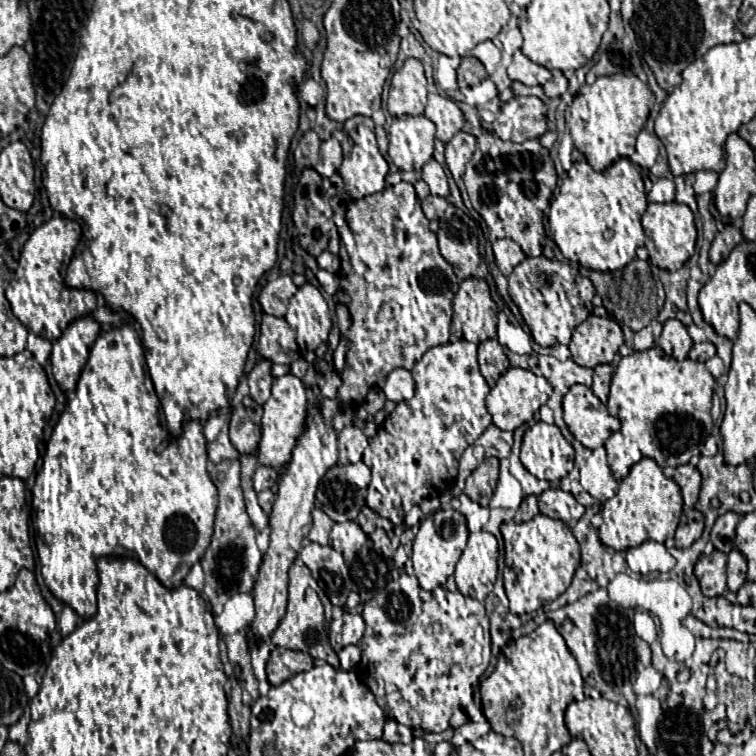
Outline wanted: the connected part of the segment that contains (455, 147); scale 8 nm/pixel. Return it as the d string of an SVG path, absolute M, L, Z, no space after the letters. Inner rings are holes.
M456 133L448 143L446 143L446 165L454 177L454 181L460 185L464 167L472 159L476 151L476 137L470 133Z

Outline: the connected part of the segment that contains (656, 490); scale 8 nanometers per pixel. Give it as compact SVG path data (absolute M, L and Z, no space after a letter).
M642 459L622 479L618 493L602 505L600 513L604 519L598 531L600 541L614 551L626 551L628 547L638 547L644 541L664 543L674 537L682 513L680 487L674 479L664 477L654 459Z

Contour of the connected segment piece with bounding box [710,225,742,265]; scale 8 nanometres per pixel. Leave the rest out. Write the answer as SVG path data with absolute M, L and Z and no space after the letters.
M728 225L728 227L726 227L722 233L718 233L716 239L712 241L712 247L710 247L710 261L712 261L714 265L720 265L740 241L742 241L740 231L734 229L732 225Z

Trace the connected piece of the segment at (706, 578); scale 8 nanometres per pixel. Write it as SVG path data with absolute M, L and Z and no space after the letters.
M714 551L704 557L704 573L698 577L698 583L708 597L716 597L726 591L726 555L722 551Z

